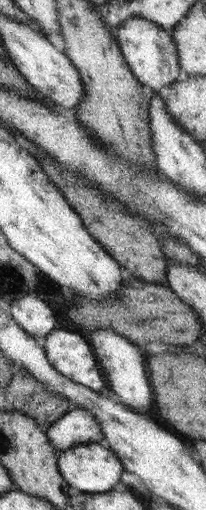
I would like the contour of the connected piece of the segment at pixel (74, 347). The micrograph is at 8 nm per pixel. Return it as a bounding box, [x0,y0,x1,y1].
[46,329,105,393]

